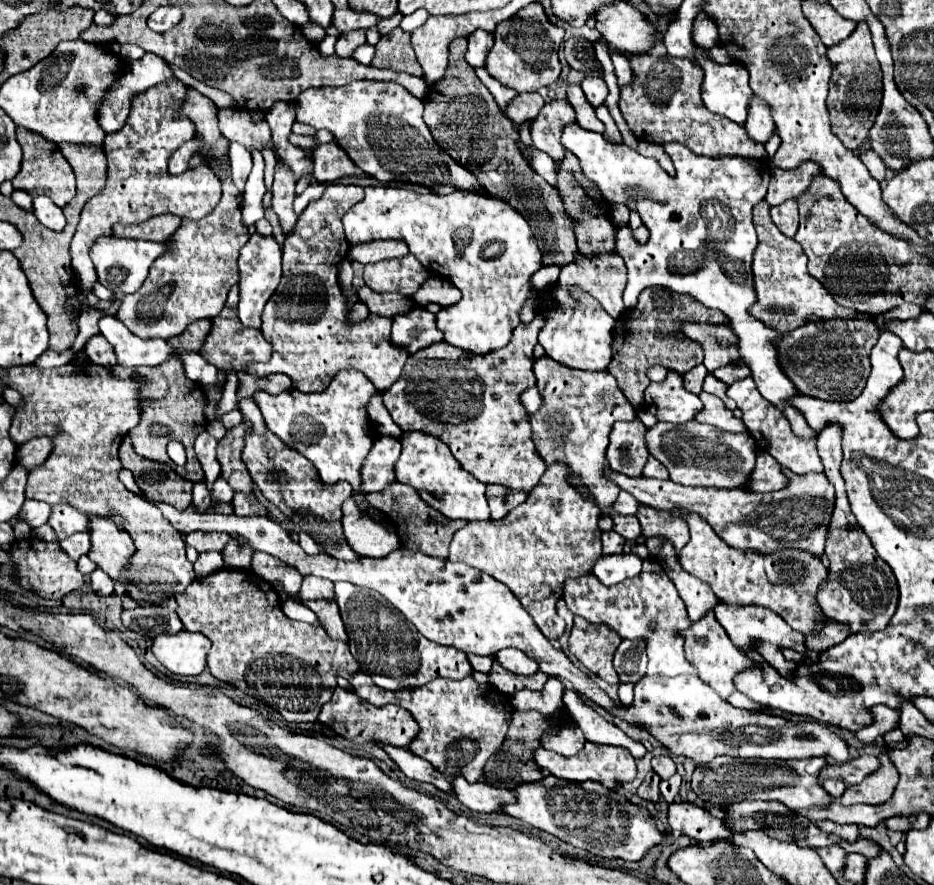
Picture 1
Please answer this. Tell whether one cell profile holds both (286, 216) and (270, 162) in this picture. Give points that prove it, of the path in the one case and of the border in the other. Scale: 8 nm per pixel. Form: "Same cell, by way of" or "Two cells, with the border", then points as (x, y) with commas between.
Two cells, with the border (271, 193), (273, 188), (273, 181), (275, 178), (275, 165), (277, 165), (278, 159)

